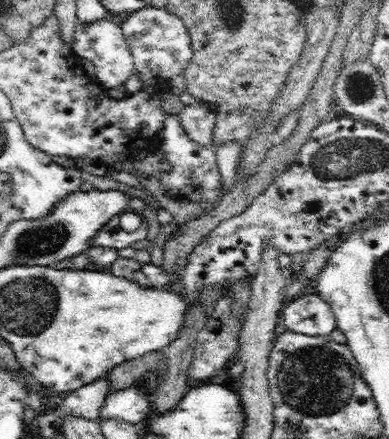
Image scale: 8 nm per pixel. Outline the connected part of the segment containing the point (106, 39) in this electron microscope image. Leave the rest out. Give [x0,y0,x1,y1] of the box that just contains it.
[71,16,134,89]

